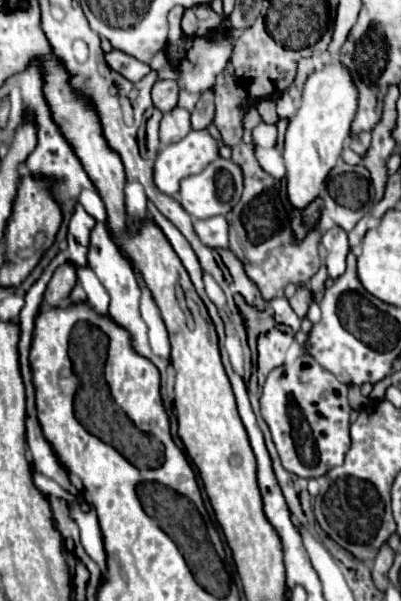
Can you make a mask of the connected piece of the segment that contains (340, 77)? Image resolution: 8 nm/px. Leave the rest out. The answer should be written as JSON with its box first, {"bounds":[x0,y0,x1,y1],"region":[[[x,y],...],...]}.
{"bounds":[284,63,358,209],"region":[[[330,63],[322,71],[314,71],[302,93],[302,107],[290,121],[284,139],[284,167],[286,167],[286,191],[294,209],[308,207],[322,191],[324,181],[336,165],[344,141],[350,135],[350,123],[356,115],[358,93],[350,73],[340,63]]]}

